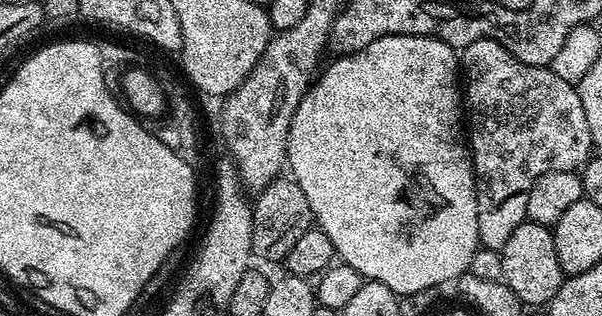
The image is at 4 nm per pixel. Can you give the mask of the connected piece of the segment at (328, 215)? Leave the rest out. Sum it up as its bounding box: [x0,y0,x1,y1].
[286,35,480,297]

